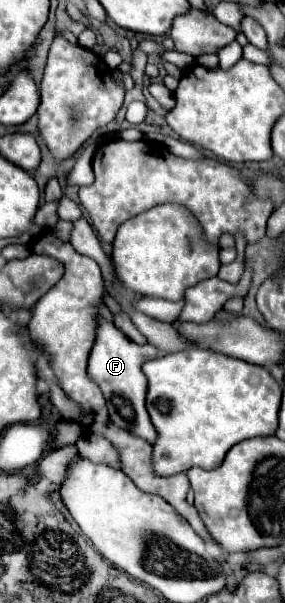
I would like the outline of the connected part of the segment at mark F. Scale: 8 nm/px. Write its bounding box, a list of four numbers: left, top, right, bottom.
[89,319,157,443]

